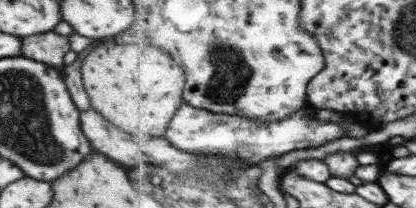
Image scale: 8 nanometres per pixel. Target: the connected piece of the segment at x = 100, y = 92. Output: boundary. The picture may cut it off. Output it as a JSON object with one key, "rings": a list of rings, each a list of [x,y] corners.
{"rings":[[[104,44],[84,58],[80,70],[92,108],[128,134],[150,134],[154,138],[166,136],[170,122],[184,104],[187,72],[168,52],[156,46]]]}

